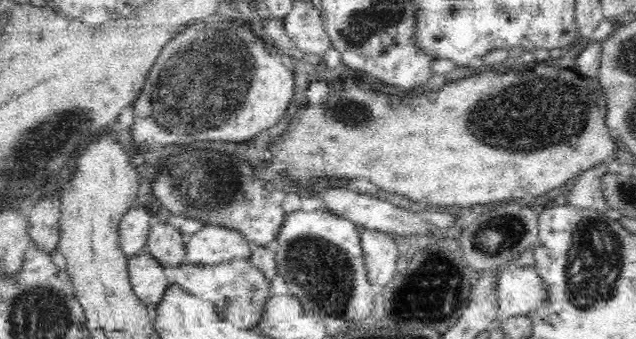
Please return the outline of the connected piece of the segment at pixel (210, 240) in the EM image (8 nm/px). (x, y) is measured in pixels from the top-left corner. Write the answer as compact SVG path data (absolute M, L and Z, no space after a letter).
M206 225L188 238L186 262L216 265L218 262L251 261L252 243L236 229Z

